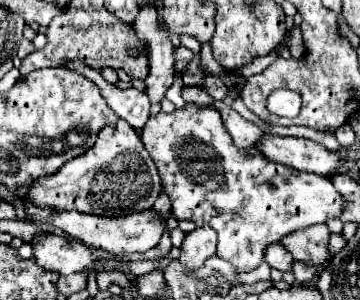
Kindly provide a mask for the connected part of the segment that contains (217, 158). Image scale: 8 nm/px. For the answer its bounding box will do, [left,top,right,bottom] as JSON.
[140,105,344,271]

